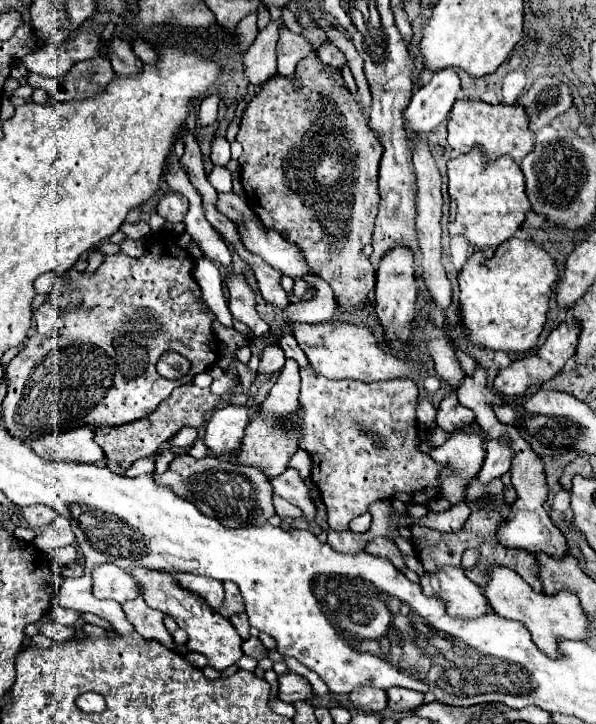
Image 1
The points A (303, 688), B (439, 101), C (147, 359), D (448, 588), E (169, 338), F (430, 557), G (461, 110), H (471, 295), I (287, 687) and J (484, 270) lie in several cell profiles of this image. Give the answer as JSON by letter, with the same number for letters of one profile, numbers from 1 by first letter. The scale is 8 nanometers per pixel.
{"A":1,"B":2,"C":3,"D":4,"E":3,"F":5,"G":6,"H":7,"I":1,"J":7}

